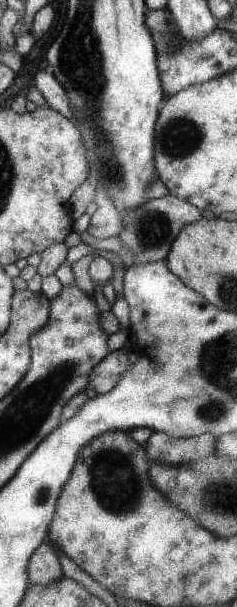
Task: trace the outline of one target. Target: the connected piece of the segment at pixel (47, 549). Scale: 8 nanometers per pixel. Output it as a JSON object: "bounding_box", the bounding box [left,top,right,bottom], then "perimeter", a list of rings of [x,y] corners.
{"bounding_box":[27,544,62,585],"perimeter":[[[40,544],[27,562],[28,582],[32,585],[45,585],[62,576],[57,554],[48,544]]]}

